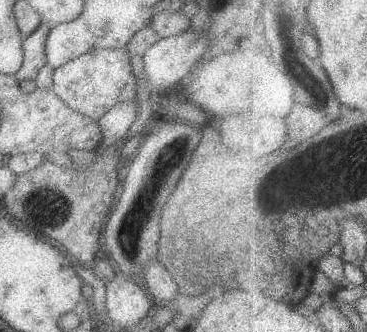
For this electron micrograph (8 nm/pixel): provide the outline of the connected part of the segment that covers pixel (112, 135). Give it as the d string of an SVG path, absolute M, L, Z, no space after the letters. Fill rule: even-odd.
M131 101L128 103L118 103L104 112L97 120L102 132L102 143L117 144L134 121L136 112L138 112L138 108Z

